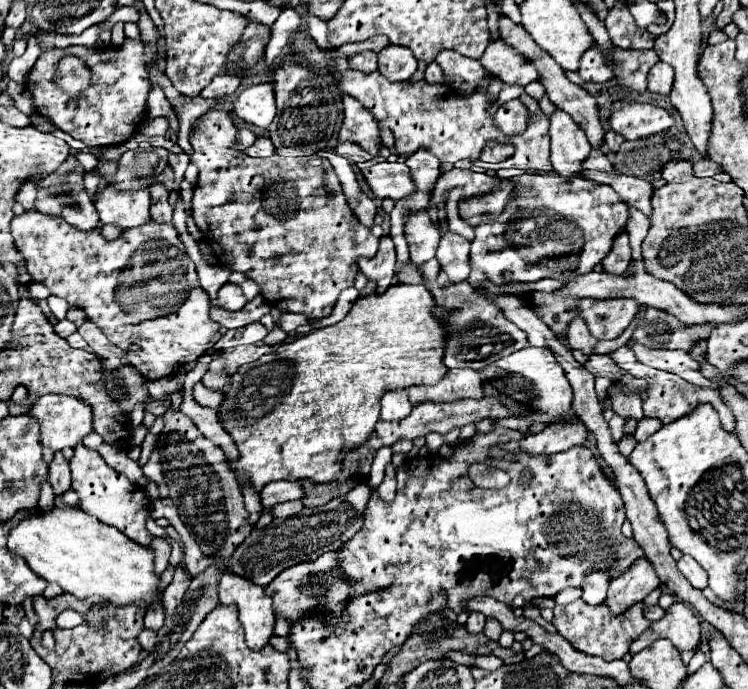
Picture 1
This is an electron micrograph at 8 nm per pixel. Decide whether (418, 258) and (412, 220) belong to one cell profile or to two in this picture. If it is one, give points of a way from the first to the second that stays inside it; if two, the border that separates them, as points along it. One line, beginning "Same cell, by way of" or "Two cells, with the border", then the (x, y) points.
Same cell, by way of (428, 244)

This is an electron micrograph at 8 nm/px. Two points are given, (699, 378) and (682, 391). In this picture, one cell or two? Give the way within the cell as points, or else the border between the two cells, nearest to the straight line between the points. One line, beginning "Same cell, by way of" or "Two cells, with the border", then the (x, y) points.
Two cells, with the border (627, 345), (645, 365), (655, 366), (657, 369), (675, 373), (675, 375), (686, 379), (693, 385), (713, 386)

